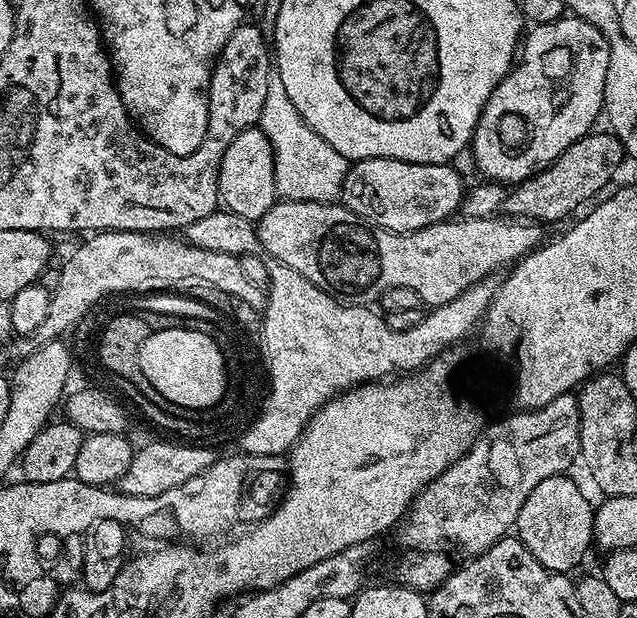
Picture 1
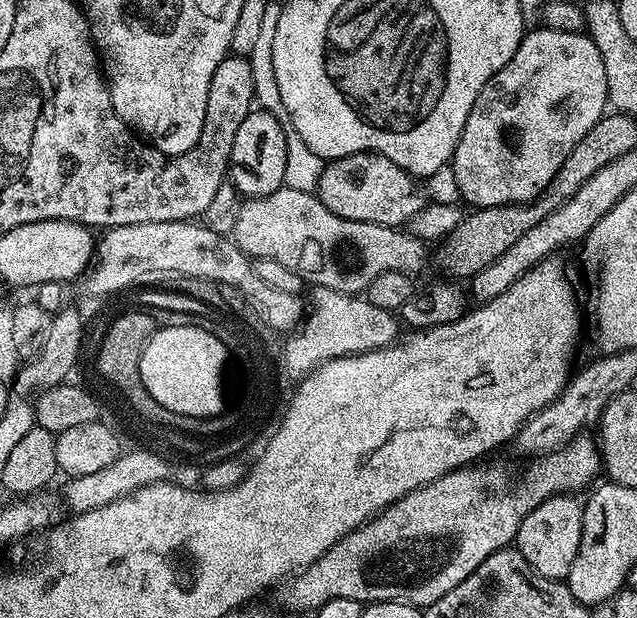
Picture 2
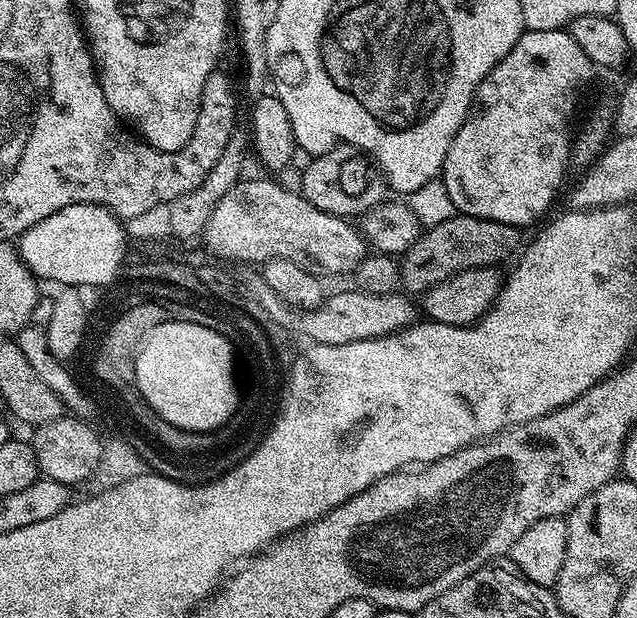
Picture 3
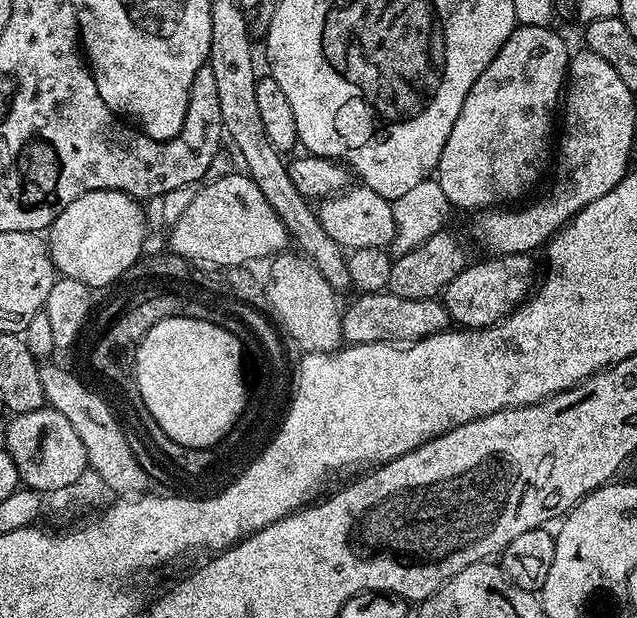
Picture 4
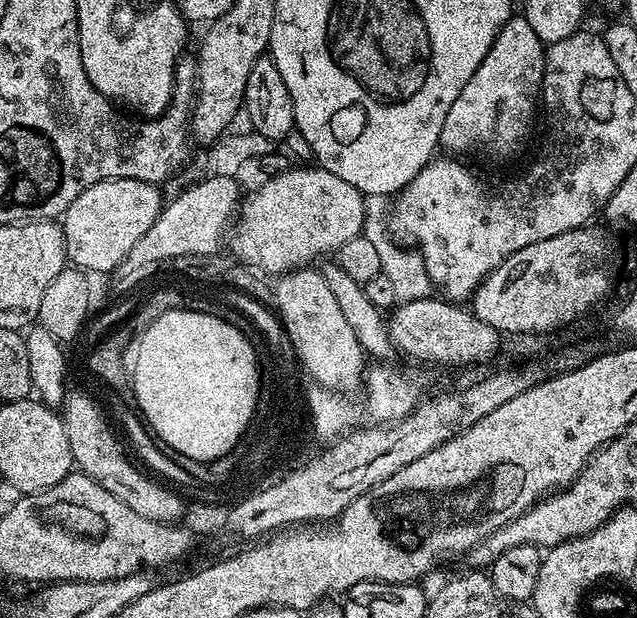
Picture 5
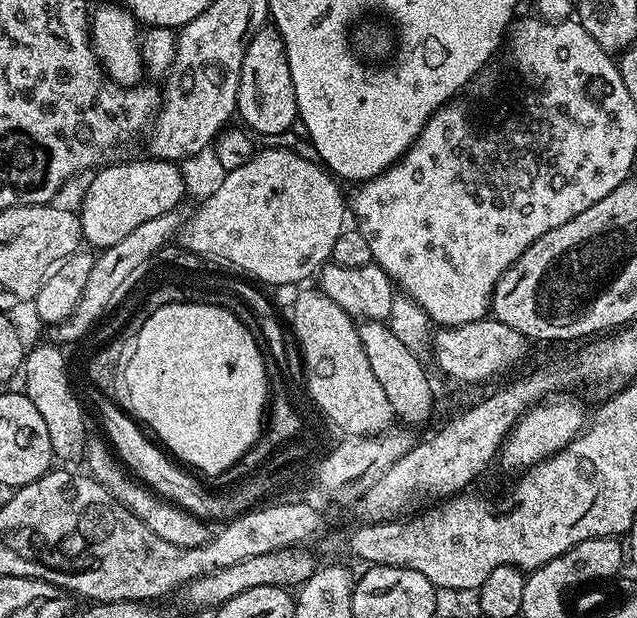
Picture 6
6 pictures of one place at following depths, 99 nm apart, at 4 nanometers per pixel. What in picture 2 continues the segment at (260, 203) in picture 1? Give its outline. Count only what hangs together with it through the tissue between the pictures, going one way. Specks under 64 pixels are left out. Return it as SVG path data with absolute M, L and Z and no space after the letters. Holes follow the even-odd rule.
M263 110L248 112L242 126L238 126L238 134L234 134L232 162L227 169L226 176L230 184L241 192L241 197L265 196L284 187L289 133L286 128L284 132L283 127L285 128L285 125L281 117Z

